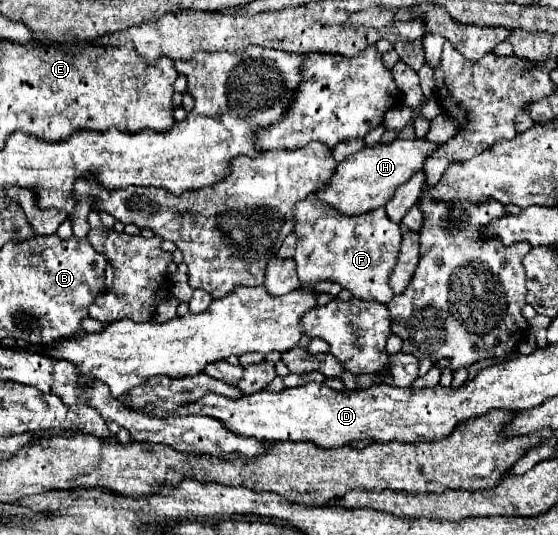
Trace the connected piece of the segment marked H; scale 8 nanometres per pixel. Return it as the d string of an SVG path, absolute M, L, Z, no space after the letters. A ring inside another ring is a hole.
M399 137L393 139L391 143L375 143L373 147L365 145L361 151L349 155L345 161L341 161L335 167L329 185L319 189L317 197L327 201L335 209L339 209L339 213L345 215L367 213L375 207L385 205L403 181L423 171L425 159L431 157L437 149L439 145L427 139L399 139Z

